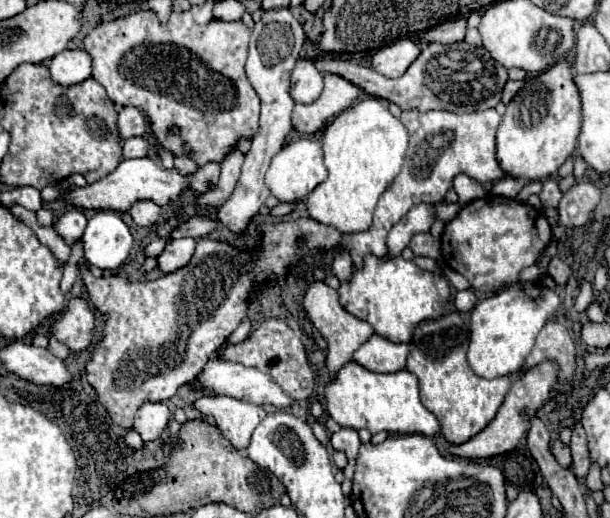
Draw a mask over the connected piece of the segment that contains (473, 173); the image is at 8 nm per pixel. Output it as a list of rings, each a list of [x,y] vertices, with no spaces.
[[[486,109],[486,111],[472,111],[472,113],[464,113],[464,115],[456,115],[450,111],[402,111],[400,121],[404,123],[404,127],[410,133],[410,145],[406,151],[406,159],[404,165],[400,169],[400,173],[394,177],[394,181],[388,185],[388,189],[380,195],[380,201],[374,209],[374,223],[368,231],[364,233],[350,233],[344,235],[344,249],[352,255],[352,263],[356,269],[362,269],[362,261],[366,255],[374,255],[374,257],[386,257],[388,249],[386,249],[386,235],[392,229],[394,223],[398,223],[412,207],[420,205],[420,203],[436,203],[442,201],[446,197],[446,191],[452,187],[452,179],[458,173],[466,173],[468,177],[480,181],[480,183],[494,183],[500,181],[502,177],[506,177],[506,173],[502,171],[498,159],[496,159],[496,129],[502,121],[502,117],[496,113],[496,109]]]

